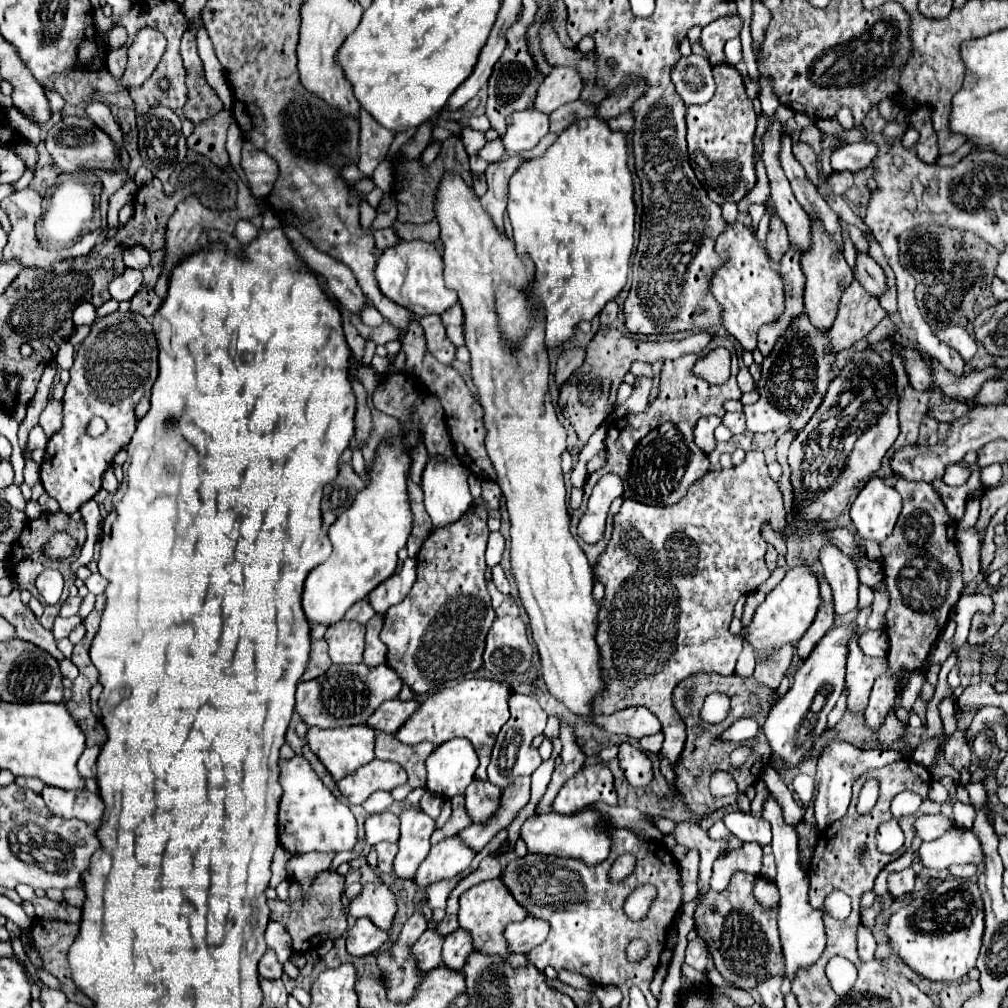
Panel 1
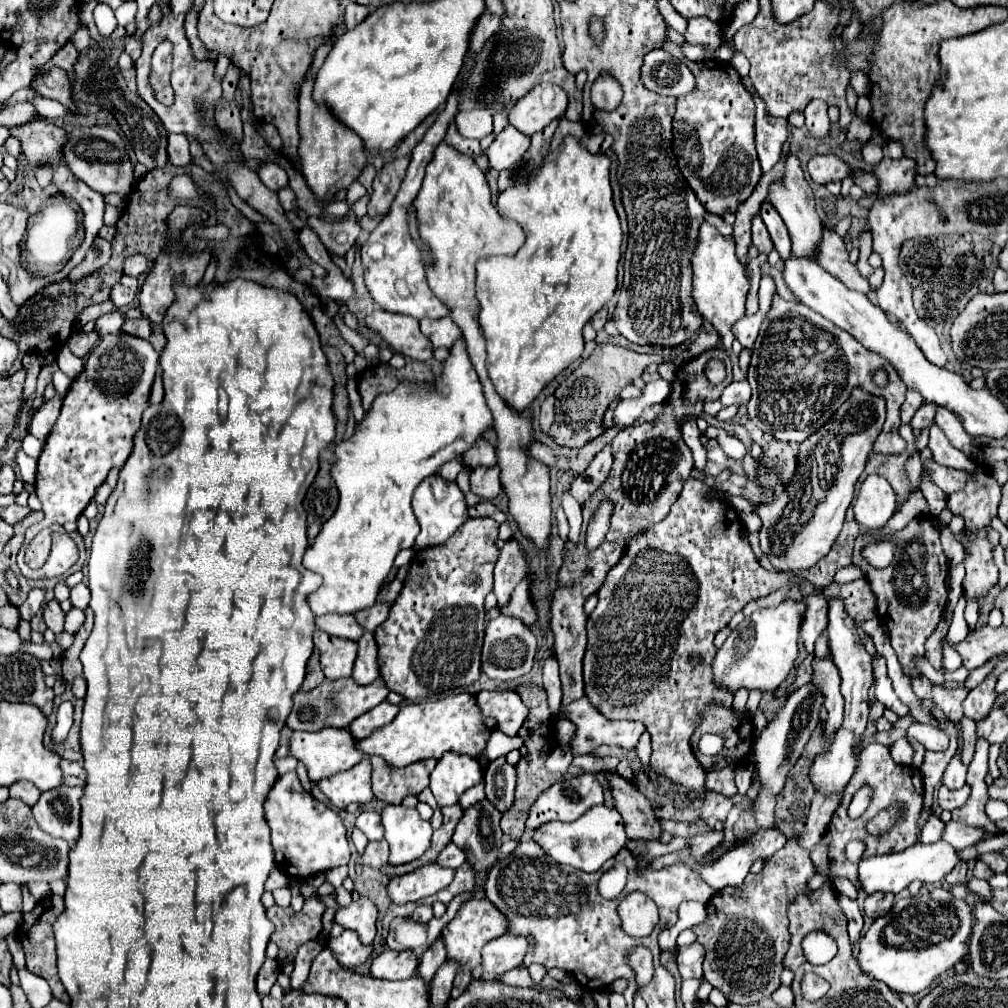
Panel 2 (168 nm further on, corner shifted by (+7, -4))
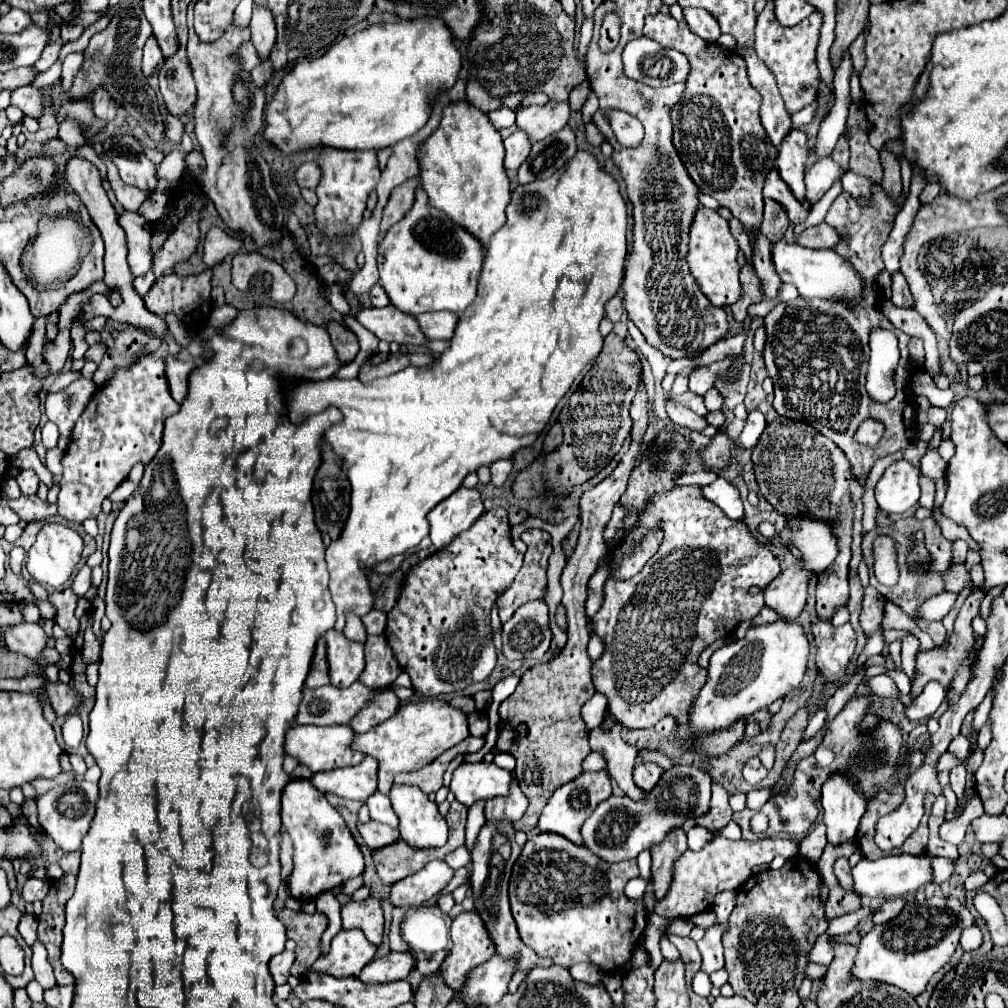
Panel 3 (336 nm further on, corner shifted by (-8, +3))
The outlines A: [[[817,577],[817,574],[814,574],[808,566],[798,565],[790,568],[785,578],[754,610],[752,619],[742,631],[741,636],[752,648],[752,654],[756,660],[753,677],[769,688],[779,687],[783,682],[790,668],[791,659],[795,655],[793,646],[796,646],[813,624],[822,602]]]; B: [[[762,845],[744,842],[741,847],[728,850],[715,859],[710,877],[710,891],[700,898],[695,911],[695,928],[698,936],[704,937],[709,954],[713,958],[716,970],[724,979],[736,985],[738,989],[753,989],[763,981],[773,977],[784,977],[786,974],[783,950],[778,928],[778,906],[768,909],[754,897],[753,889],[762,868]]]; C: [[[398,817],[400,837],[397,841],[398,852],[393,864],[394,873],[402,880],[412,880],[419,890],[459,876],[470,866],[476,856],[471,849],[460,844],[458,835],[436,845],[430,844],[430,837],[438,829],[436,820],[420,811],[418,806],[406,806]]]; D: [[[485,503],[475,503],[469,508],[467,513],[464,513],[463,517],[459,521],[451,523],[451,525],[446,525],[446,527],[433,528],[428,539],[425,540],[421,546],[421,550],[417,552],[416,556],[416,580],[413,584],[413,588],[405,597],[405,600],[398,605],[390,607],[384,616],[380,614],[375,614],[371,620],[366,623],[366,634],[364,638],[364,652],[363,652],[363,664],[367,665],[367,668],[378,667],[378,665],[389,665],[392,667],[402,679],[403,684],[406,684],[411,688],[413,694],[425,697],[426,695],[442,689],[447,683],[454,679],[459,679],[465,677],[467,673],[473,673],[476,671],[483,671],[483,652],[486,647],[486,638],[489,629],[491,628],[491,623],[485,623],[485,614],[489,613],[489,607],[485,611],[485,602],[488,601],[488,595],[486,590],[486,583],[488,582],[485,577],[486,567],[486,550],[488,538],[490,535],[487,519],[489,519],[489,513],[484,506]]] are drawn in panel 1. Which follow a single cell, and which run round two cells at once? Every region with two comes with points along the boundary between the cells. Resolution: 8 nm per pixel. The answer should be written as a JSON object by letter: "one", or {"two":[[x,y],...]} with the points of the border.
{"A":{"two":[[792,646],[789,643],[784,644],[769,659],[756,662]]},"B":{"two":[[757,876],[737,871],[730,878],[725,888],[719,891],[710,890]]},"C":{"two":[[432,845],[415,870],[413,879]]},"D":{"two":[[384,616],[379,638],[387,648],[386,663]]}}

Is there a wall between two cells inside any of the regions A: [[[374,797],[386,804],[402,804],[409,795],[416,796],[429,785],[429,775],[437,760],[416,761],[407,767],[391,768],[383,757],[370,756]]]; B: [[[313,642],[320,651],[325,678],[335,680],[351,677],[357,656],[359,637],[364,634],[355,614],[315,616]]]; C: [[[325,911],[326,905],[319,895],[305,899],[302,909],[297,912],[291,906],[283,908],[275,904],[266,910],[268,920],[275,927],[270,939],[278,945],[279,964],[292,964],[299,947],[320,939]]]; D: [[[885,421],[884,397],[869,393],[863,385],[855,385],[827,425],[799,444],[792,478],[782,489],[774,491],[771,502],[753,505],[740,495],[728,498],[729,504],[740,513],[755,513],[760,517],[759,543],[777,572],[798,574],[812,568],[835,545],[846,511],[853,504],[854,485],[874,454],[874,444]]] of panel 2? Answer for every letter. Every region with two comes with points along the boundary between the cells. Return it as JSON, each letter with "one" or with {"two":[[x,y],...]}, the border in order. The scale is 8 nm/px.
{"A":"one","B":{"two":[[317,630],[324,630],[335,636],[356,641]]},"C":"one","D":"one"}

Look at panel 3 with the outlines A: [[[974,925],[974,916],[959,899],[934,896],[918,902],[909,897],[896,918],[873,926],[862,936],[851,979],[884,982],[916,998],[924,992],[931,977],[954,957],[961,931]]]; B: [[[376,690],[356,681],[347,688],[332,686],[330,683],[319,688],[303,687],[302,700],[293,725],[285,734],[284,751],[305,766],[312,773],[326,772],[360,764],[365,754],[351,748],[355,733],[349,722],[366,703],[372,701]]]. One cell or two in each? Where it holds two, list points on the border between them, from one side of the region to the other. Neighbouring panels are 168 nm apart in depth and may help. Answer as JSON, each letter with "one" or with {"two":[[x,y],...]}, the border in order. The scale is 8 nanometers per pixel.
{"A":"one","B":{"two":[[293,724],[321,725],[348,725]]}}

